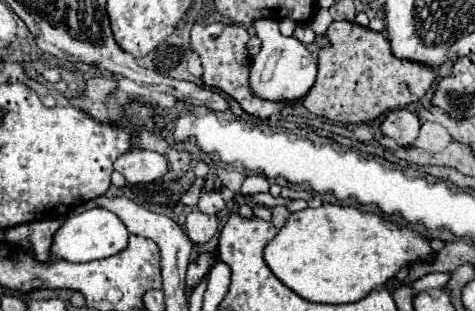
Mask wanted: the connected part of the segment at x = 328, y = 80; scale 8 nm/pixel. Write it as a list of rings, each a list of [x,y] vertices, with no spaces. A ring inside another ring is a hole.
[[[333,21],[325,31],[325,45],[319,49],[319,73],[313,89],[297,101],[279,101],[279,105],[301,103],[307,111],[339,123],[373,121],[395,107],[417,103],[435,81],[435,69],[397,59],[389,51],[383,33],[371,31],[351,21]]]

